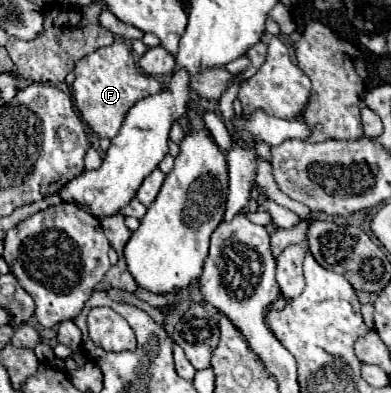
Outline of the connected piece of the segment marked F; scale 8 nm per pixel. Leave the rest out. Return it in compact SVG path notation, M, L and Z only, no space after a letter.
M118 36L110 46L102 46L96 52L78 60L74 66L74 74L76 80L72 84L72 92L74 92L76 108L80 110L82 118L92 128L92 132L96 136L106 136L106 138L114 138L120 132L126 112L130 112L130 108L138 100L146 96L154 96L164 90L164 84L158 78L144 74L136 66L130 48Z

